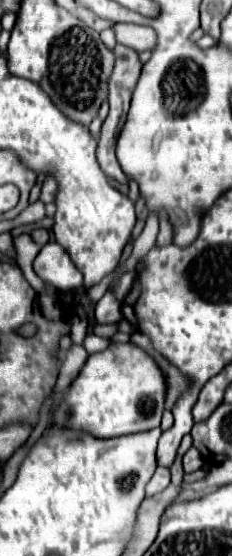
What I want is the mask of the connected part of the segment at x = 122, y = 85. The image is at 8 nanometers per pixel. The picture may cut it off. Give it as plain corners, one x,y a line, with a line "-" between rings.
116,45
112,51
114,51
116,61
114,61
112,77
110,77
110,81
108,81
108,91
110,91
110,95
108,95
110,113
108,113
104,125
102,125
102,133
100,133
96,157
98,157
98,163
100,163
102,171
104,171
108,177
112,177
112,179
116,179
116,181
120,181
120,183
126,183
126,175
122,173
120,163
118,163
118,159
116,159
116,139
118,139
118,135
120,135
120,129
122,129
124,121
126,121
126,113
128,113
128,107
130,107
130,97
132,97
132,91
134,91
134,87
136,87
136,81
138,81
142,63
138,61
138,53
132,51
130,47

